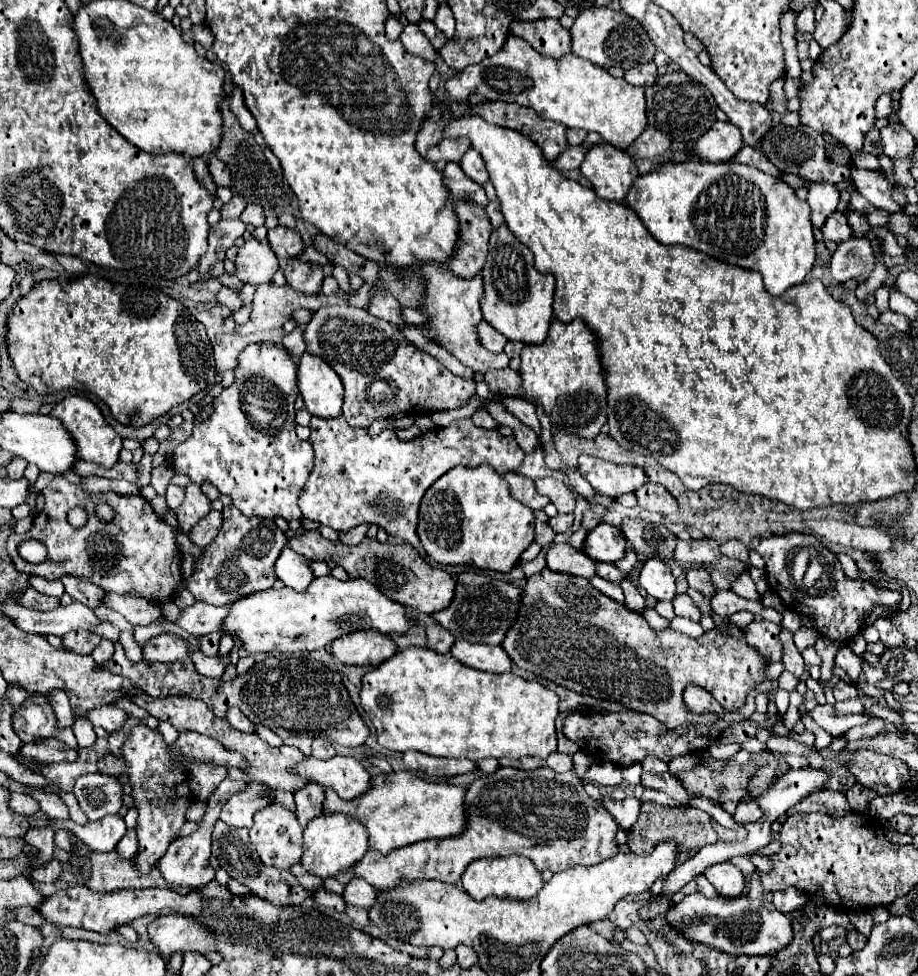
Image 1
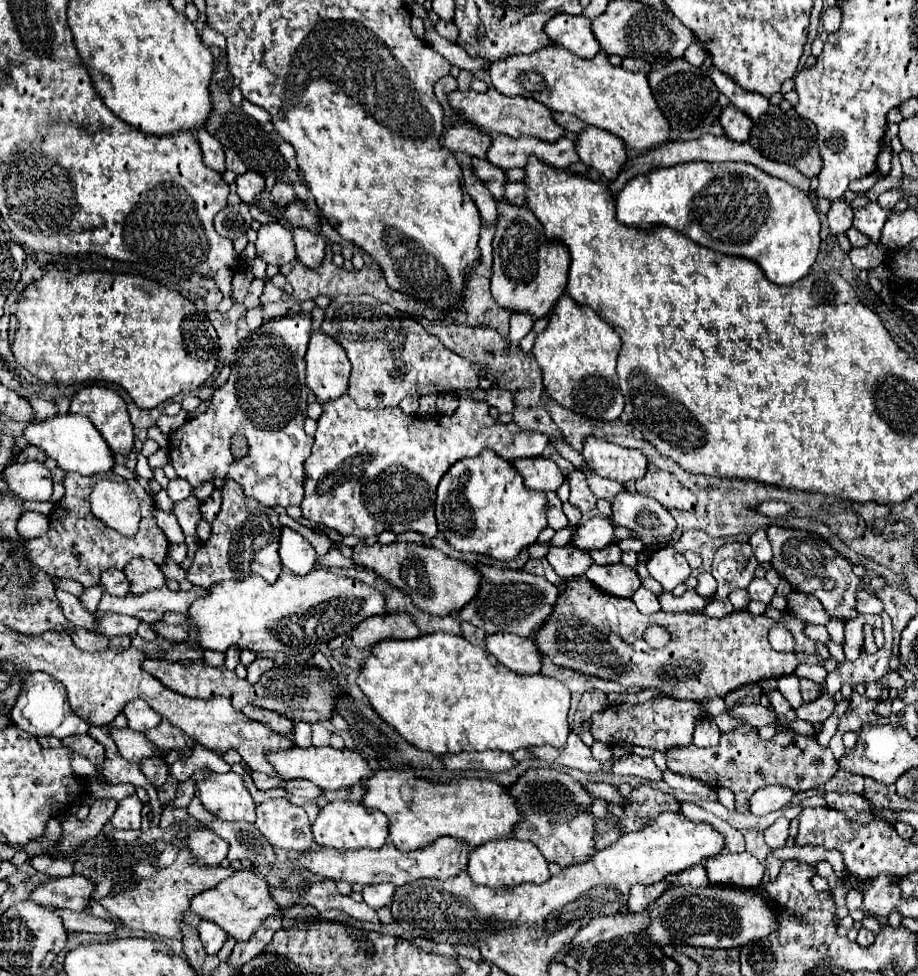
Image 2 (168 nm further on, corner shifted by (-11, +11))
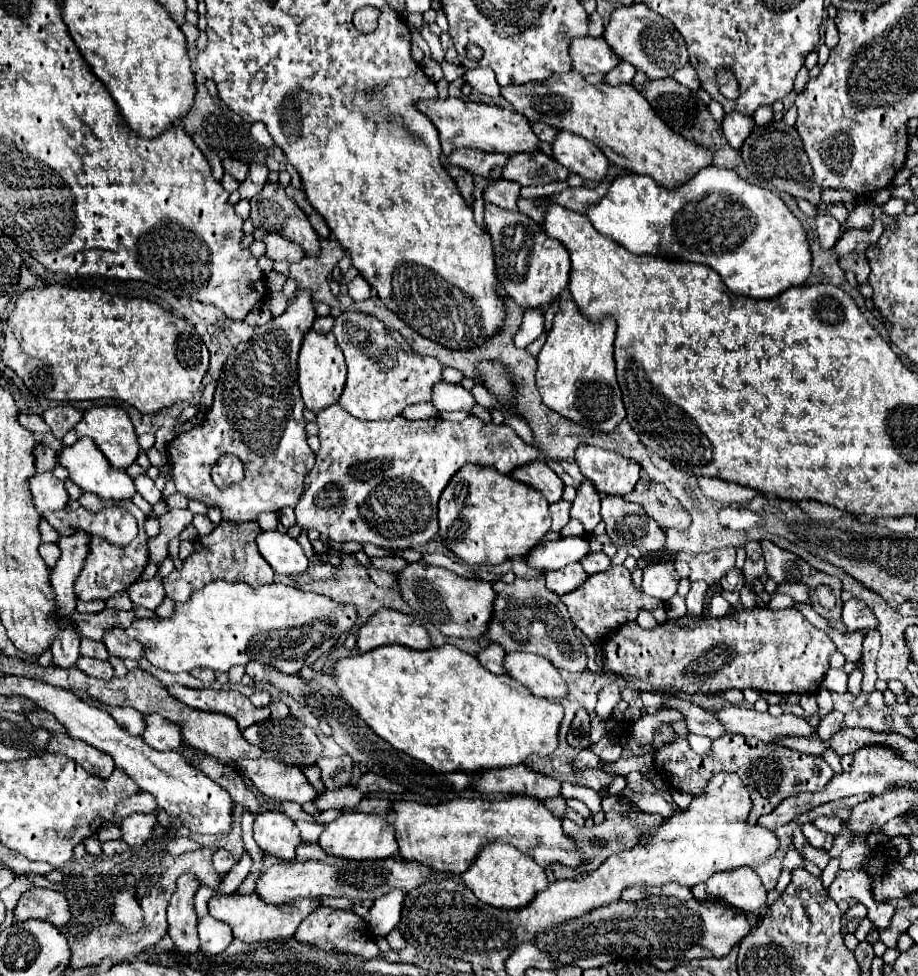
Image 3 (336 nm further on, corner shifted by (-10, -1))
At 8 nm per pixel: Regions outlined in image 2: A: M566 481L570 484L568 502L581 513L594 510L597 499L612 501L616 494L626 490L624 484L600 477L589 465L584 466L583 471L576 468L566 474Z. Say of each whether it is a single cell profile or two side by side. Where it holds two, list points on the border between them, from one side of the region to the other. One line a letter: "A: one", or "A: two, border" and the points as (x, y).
A: two, border (583, 471), (588, 487), (598, 498)

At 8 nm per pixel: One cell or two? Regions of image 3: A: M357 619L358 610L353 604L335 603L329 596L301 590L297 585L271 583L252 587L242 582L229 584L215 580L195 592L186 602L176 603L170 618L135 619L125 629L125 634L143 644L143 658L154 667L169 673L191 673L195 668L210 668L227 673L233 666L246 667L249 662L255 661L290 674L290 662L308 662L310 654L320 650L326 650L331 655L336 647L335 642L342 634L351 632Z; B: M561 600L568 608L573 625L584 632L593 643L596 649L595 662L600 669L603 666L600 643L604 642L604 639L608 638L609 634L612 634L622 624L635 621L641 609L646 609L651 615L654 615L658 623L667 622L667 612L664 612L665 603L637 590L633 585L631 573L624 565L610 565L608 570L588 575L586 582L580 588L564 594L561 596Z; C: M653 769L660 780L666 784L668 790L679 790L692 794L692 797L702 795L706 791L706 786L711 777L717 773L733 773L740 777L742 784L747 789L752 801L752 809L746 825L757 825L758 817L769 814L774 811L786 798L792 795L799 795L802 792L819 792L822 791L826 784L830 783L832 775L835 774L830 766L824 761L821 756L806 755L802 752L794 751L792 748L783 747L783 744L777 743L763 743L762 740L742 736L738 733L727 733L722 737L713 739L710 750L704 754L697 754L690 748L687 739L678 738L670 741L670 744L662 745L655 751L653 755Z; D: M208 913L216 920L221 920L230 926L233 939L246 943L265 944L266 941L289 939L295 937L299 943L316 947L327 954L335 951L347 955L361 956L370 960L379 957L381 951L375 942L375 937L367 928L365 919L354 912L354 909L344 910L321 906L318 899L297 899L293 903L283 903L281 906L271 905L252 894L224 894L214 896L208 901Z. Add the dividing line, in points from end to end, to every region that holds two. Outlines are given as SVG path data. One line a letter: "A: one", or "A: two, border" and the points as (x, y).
A: one
B: one
C: one
D: two, border (320, 905), (297, 926), (294, 932), (295, 936)

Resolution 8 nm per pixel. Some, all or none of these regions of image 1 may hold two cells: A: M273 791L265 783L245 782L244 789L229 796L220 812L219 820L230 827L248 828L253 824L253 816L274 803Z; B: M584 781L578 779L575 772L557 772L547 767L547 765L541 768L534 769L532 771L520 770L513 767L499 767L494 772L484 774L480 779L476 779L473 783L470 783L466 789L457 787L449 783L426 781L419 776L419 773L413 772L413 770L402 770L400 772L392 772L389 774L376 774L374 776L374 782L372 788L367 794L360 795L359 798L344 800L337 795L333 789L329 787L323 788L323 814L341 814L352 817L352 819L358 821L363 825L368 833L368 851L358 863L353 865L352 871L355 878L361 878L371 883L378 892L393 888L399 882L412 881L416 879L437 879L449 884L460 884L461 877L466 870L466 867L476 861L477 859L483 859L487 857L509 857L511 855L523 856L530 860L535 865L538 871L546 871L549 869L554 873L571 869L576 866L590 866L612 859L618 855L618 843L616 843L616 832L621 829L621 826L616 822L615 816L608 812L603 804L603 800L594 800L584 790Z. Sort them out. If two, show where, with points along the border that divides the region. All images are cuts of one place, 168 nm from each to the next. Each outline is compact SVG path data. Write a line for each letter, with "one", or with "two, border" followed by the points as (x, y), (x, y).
A: one
B: two, border (465, 789), (462, 806), (464, 825), (456, 834), (411, 842), (386, 854), (369, 848)

